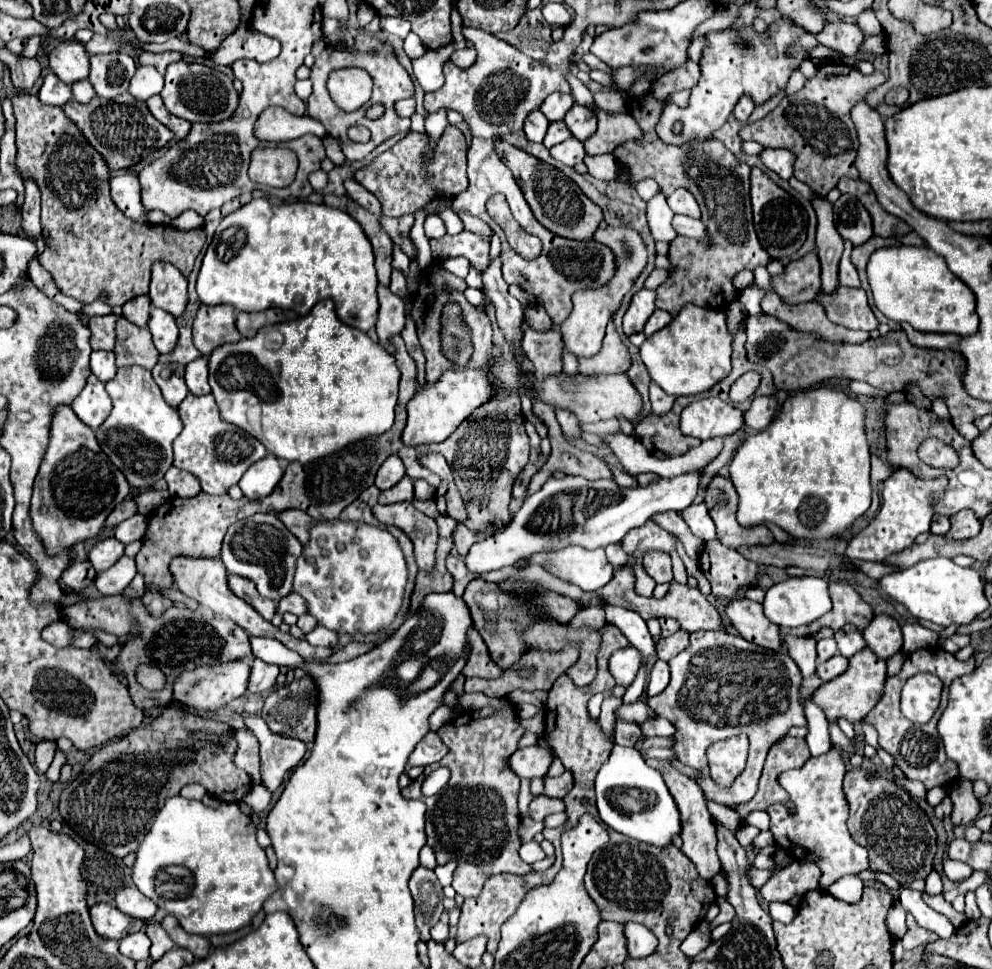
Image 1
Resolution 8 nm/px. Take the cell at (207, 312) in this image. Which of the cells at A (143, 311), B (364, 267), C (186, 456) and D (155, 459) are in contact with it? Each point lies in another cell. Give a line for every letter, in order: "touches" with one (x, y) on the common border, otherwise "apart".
A: apart
B: touches (220, 304)
C: apart
D: apart

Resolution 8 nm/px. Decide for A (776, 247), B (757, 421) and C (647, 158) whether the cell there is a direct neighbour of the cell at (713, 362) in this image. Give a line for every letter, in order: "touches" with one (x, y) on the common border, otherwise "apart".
A: apart
B: apart
C: touches (698, 306)

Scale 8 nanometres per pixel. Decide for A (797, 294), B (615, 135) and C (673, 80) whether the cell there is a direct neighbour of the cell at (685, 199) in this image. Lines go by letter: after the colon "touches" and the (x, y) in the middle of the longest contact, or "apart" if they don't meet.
A: apart
B: apart
C: apart

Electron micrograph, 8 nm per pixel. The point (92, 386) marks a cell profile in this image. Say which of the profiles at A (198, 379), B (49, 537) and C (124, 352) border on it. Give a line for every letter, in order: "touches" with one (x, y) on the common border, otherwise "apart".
A: apart
B: touches (81, 420)
C: apart

